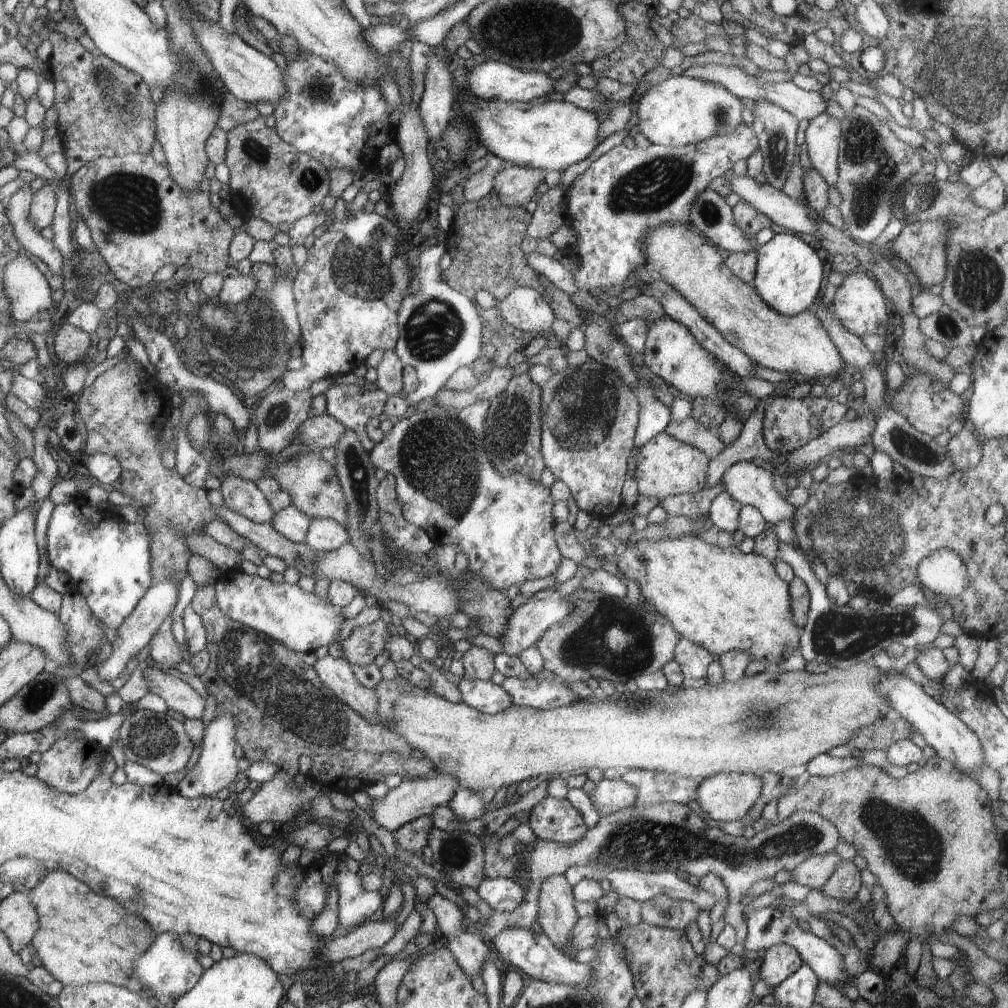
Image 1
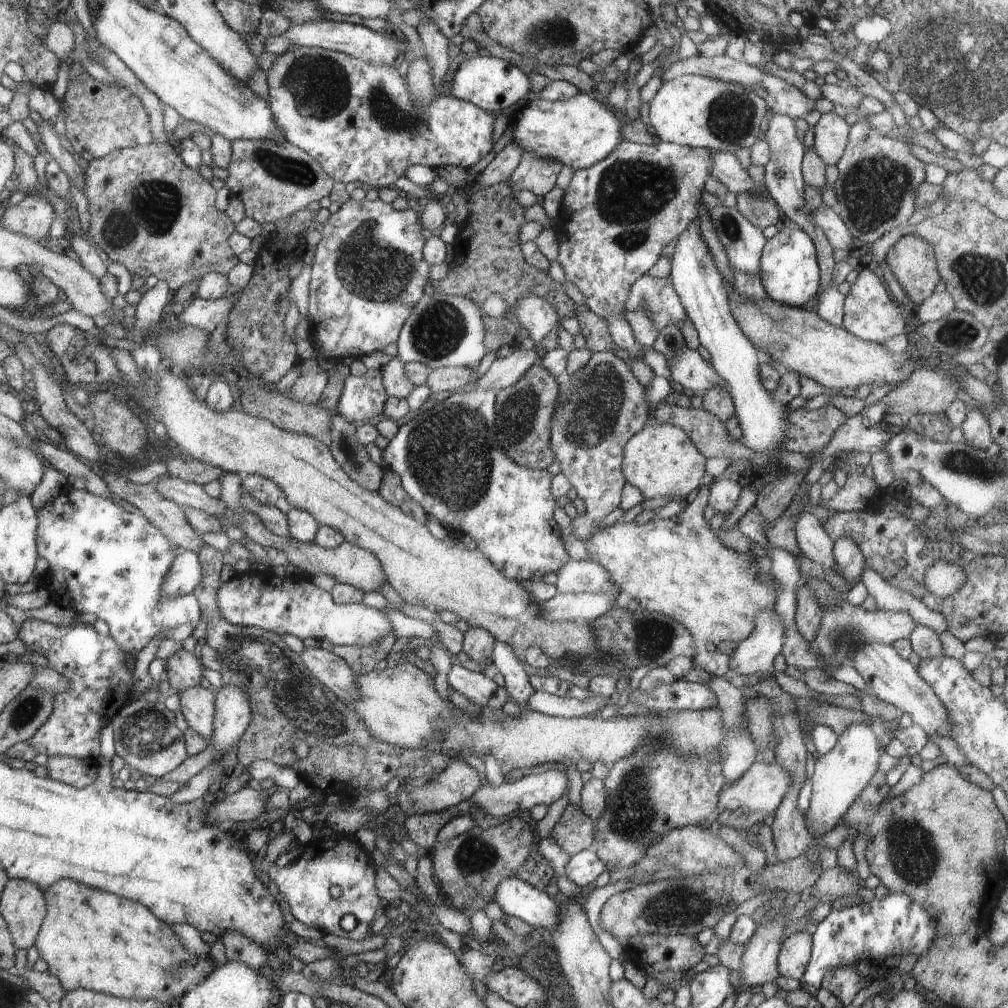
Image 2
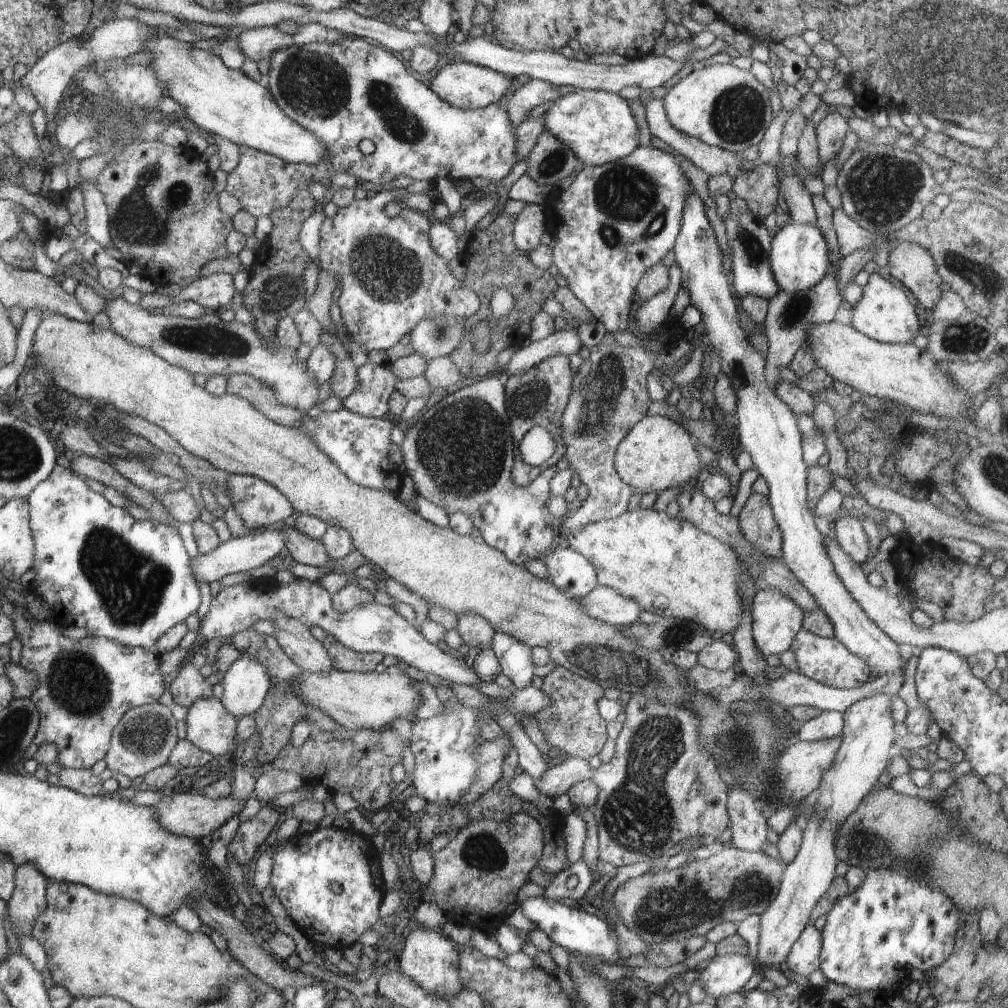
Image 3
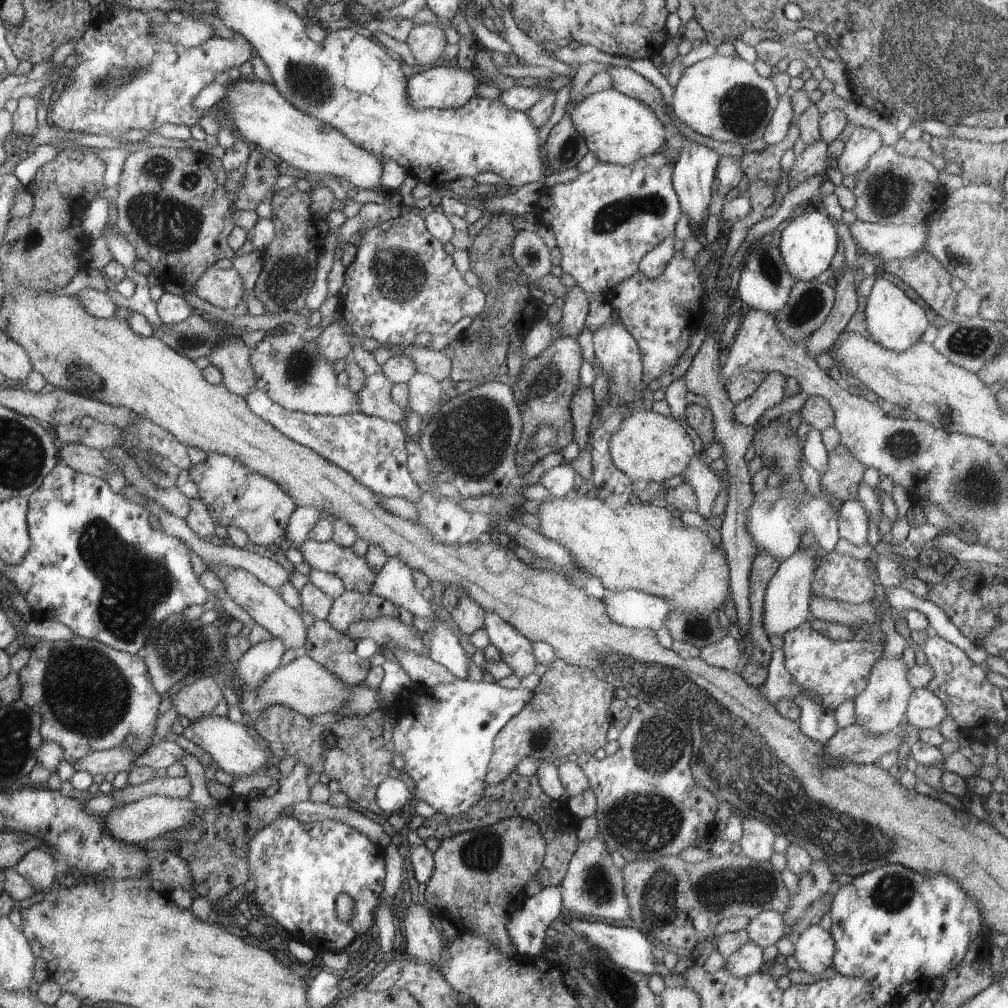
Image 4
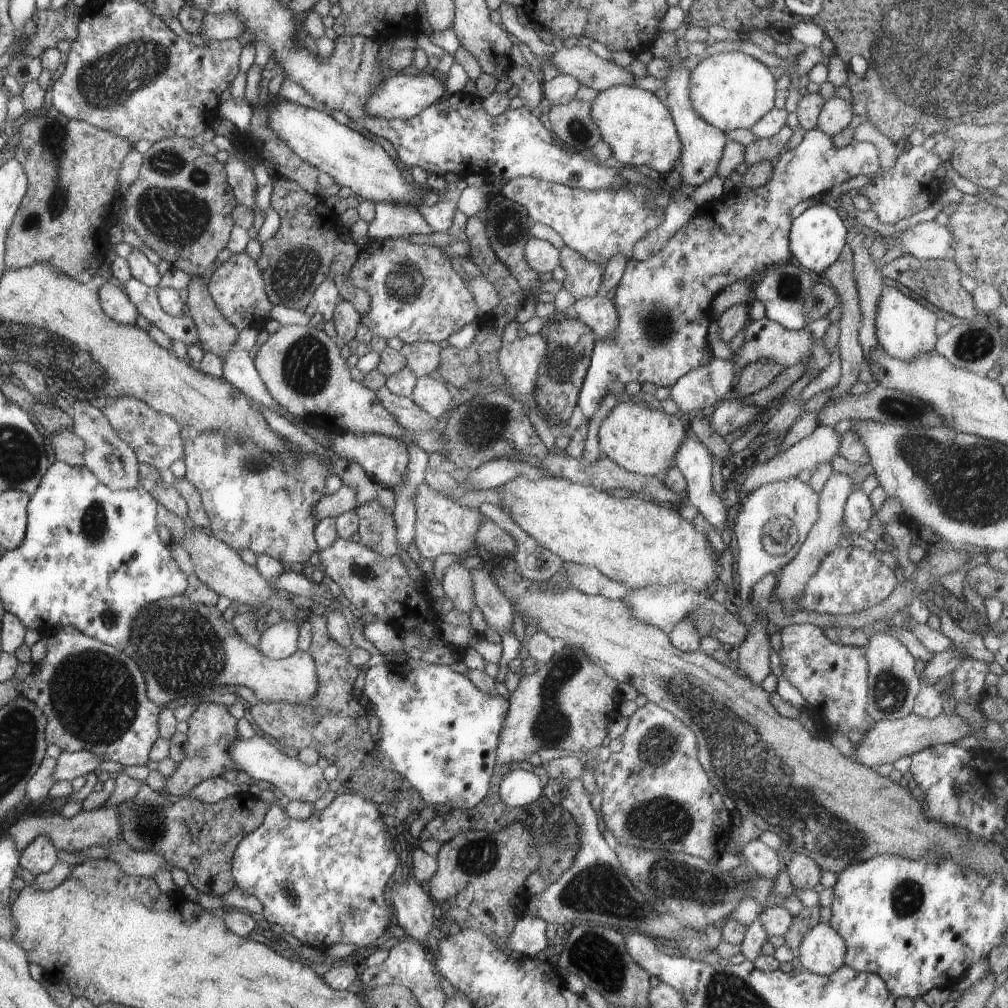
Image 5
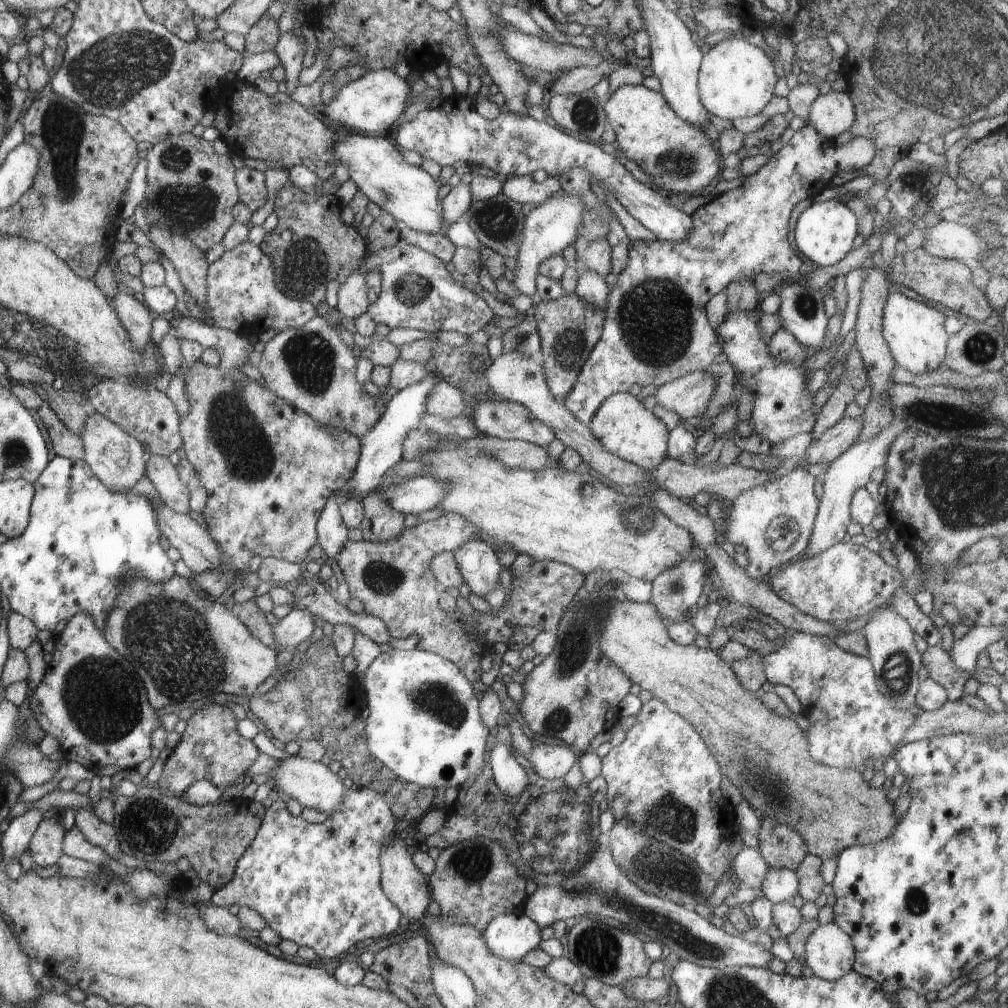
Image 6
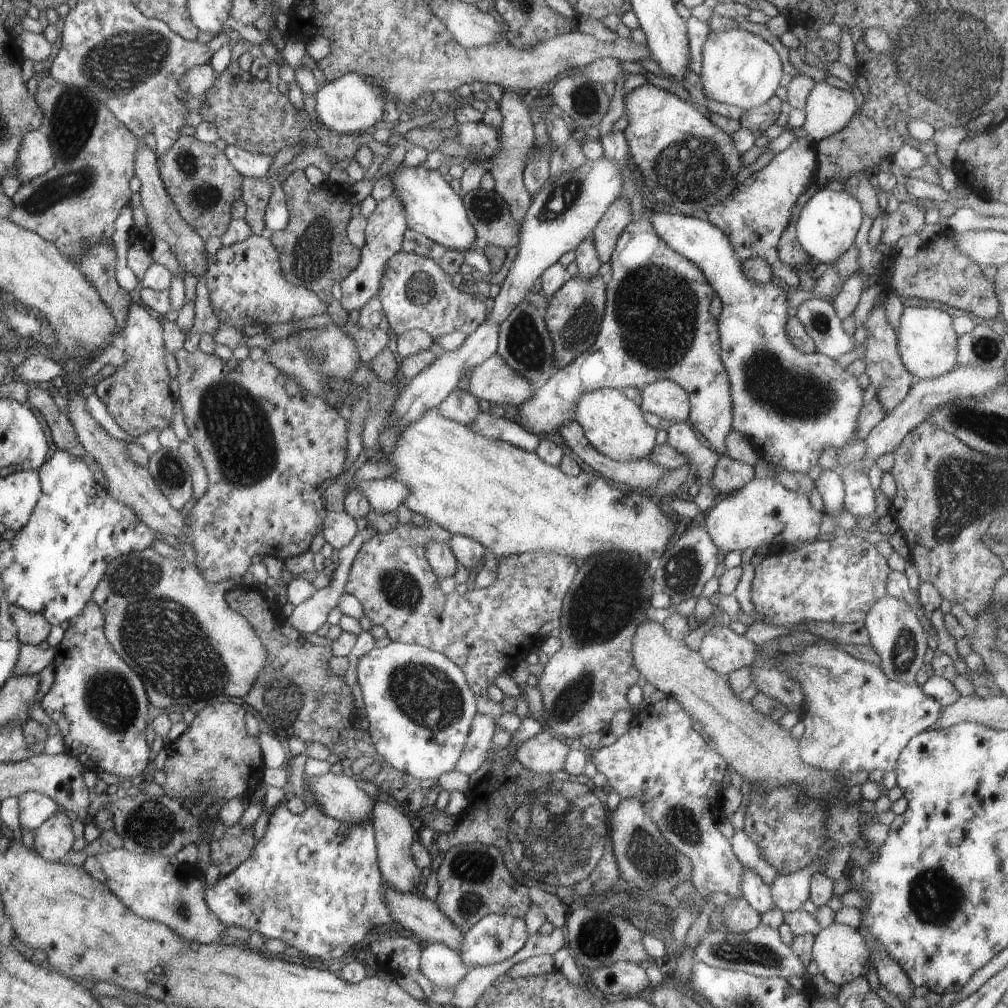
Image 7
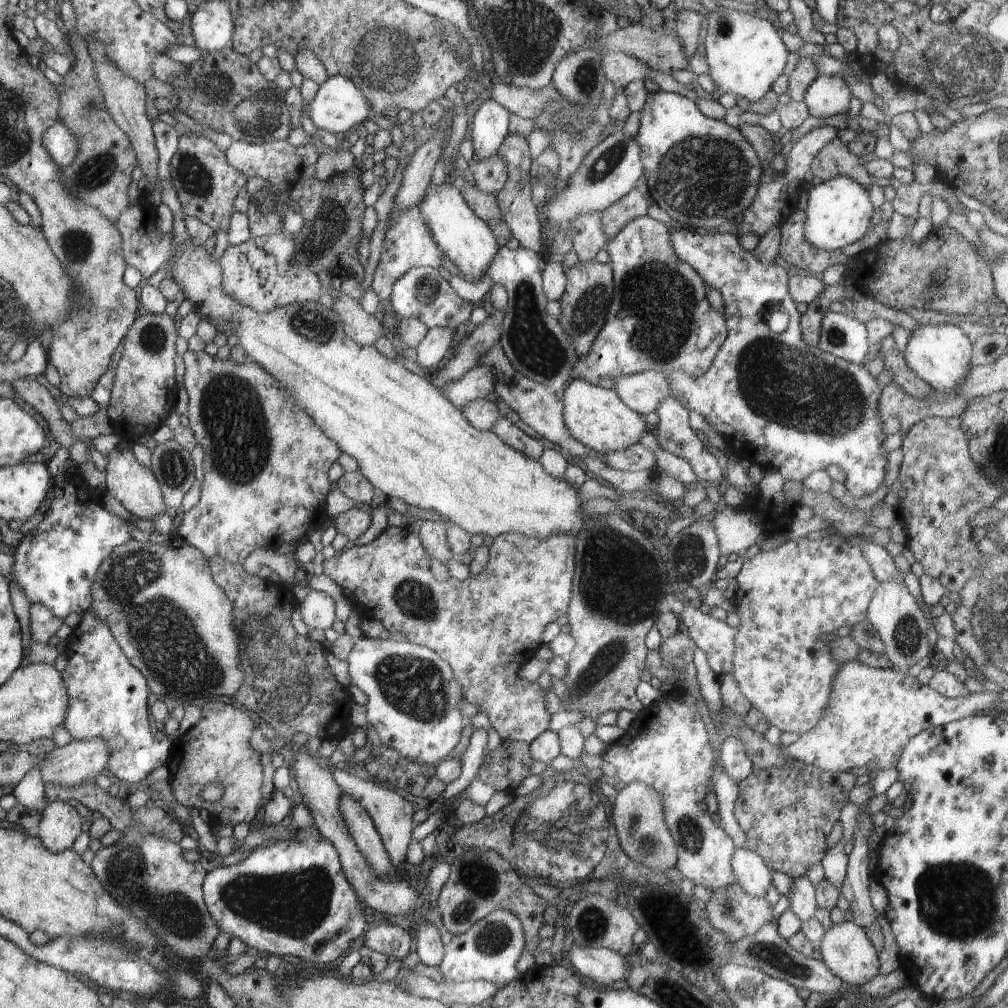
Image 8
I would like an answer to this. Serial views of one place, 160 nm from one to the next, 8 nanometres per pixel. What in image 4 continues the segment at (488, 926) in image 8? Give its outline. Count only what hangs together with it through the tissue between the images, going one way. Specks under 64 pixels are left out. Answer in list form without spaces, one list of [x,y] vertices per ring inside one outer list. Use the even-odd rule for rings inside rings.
[[[561,886],[544,887],[536,895],[527,897],[522,906],[514,912],[511,919],[505,924],[505,929],[509,934],[512,944],[516,947],[517,954],[523,958],[531,959],[532,957],[540,957],[544,952],[544,938],[546,938],[546,929],[551,922],[558,919],[560,914],[564,912],[563,894]]]

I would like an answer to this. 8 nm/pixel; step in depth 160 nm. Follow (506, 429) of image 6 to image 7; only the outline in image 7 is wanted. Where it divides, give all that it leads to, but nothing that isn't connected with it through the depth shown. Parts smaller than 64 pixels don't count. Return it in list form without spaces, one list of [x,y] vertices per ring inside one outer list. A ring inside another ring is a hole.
[[[796,137],[780,153],[776,153],[762,170],[758,170],[744,179],[724,200],[710,205],[706,219],[722,229],[735,250],[738,260],[758,257],[769,264],[773,276],[787,282],[790,287],[800,288],[800,279],[796,271],[784,264],[777,255],[777,246],[784,230],[792,218],[792,206],[814,185],[817,176],[818,159],[816,144],[808,137]],[[647,217],[630,221],[620,233],[609,263],[612,275],[605,282],[605,311],[594,344],[568,366],[556,370],[544,386],[534,390],[533,397],[518,406],[518,419],[514,421],[532,434],[553,436],[570,421],[576,421],[577,403],[584,393],[598,389],[623,390],[628,386],[643,389],[650,383],[668,379],[687,390],[691,426],[712,444],[716,452],[727,455],[725,438],[733,429],[733,398],[729,376],[721,359],[717,322],[708,311],[715,293],[711,282],[696,263],[672,250],[656,234]]]

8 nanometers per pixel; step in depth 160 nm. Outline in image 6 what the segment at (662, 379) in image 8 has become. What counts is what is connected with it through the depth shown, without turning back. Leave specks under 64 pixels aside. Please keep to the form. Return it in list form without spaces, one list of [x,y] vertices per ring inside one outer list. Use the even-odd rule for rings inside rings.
[[[692,372],[682,378],[662,384],[654,392],[658,405],[682,419],[702,417],[712,396],[716,378],[706,372]]]

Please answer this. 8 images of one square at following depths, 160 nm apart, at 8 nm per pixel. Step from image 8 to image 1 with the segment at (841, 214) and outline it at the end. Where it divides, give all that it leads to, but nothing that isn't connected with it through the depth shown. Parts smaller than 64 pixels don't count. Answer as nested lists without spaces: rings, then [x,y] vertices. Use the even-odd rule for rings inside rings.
[[[778,233],[757,249],[757,267],[753,280],[754,290],[772,310],[793,317],[814,304],[822,280],[824,268],[816,253],[817,246],[803,236]]]

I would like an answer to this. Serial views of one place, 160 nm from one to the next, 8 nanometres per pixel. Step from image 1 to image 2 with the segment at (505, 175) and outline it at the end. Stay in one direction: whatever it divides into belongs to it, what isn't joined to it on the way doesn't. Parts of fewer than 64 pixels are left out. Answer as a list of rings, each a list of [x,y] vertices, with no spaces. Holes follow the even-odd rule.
[[[532,152],[524,153],[507,182],[513,192],[530,190],[536,196],[544,196],[554,188],[562,167],[558,161],[540,159]]]

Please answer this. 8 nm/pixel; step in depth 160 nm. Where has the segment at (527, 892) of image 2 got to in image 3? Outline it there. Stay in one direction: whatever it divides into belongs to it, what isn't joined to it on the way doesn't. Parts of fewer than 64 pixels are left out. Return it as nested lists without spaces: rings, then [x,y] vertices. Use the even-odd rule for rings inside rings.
[[[543,896],[526,898],[520,902],[517,900],[515,907],[517,906],[530,922],[544,932],[552,942],[563,946],[566,951],[582,953],[586,956],[601,956],[603,962],[608,964],[618,964],[622,960],[619,955],[617,933],[605,920],[586,913],[582,909],[571,908],[562,902]]]

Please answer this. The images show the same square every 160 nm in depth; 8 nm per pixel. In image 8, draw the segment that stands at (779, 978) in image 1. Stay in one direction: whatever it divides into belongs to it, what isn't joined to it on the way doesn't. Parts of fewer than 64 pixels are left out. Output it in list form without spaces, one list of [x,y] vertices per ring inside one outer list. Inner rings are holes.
[[[844,920],[841,923],[833,924],[828,930],[825,930],[819,948],[820,954],[822,954],[822,962],[843,983],[860,986],[879,975],[878,952],[876,952],[872,942],[868,939],[865,930],[854,921]]]

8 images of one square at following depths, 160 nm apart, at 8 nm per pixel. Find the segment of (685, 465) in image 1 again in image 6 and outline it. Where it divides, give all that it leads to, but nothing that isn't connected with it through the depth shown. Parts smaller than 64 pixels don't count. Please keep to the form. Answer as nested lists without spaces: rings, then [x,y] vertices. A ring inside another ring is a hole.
[[[618,392],[608,396],[588,422],[588,428],[608,453],[636,464],[644,471],[654,470],[662,460],[668,458],[668,428],[653,412],[646,410],[643,402],[635,397],[635,392]]]

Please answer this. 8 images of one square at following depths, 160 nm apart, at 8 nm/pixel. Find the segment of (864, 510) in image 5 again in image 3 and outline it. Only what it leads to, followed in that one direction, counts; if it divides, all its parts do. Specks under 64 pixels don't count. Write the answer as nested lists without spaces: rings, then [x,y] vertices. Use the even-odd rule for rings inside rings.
[[[844,516],[832,521],[834,537],[840,548],[859,565],[864,563],[870,553],[868,538],[862,529],[861,519]]]

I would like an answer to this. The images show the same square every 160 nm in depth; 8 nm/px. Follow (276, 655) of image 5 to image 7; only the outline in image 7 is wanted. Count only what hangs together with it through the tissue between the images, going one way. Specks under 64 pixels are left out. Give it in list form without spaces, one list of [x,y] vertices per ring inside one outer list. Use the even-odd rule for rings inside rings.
[[[366,527],[359,532],[350,545],[346,545],[338,552],[338,565],[334,567],[330,575],[330,586],[317,590],[308,600],[294,607],[294,610],[285,618],[302,637],[316,630],[327,622],[329,612],[338,604],[344,587],[349,579],[349,572],[361,549],[361,546],[376,534],[371,527]]]

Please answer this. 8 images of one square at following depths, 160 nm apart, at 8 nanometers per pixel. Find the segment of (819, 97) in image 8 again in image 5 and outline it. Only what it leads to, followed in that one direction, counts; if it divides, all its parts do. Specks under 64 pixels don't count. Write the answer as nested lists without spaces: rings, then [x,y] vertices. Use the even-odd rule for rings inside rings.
[[[834,96],[825,101],[818,116],[817,129],[834,137],[846,129],[853,117],[853,107],[849,98]]]

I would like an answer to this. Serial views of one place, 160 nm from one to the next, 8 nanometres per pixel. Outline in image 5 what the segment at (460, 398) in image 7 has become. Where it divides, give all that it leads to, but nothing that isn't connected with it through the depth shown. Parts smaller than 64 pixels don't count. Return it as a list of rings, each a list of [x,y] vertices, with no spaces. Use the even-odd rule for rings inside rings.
[[[435,375],[418,378],[411,398],[422,410],[441,421],[455,405],[448,388]]]

